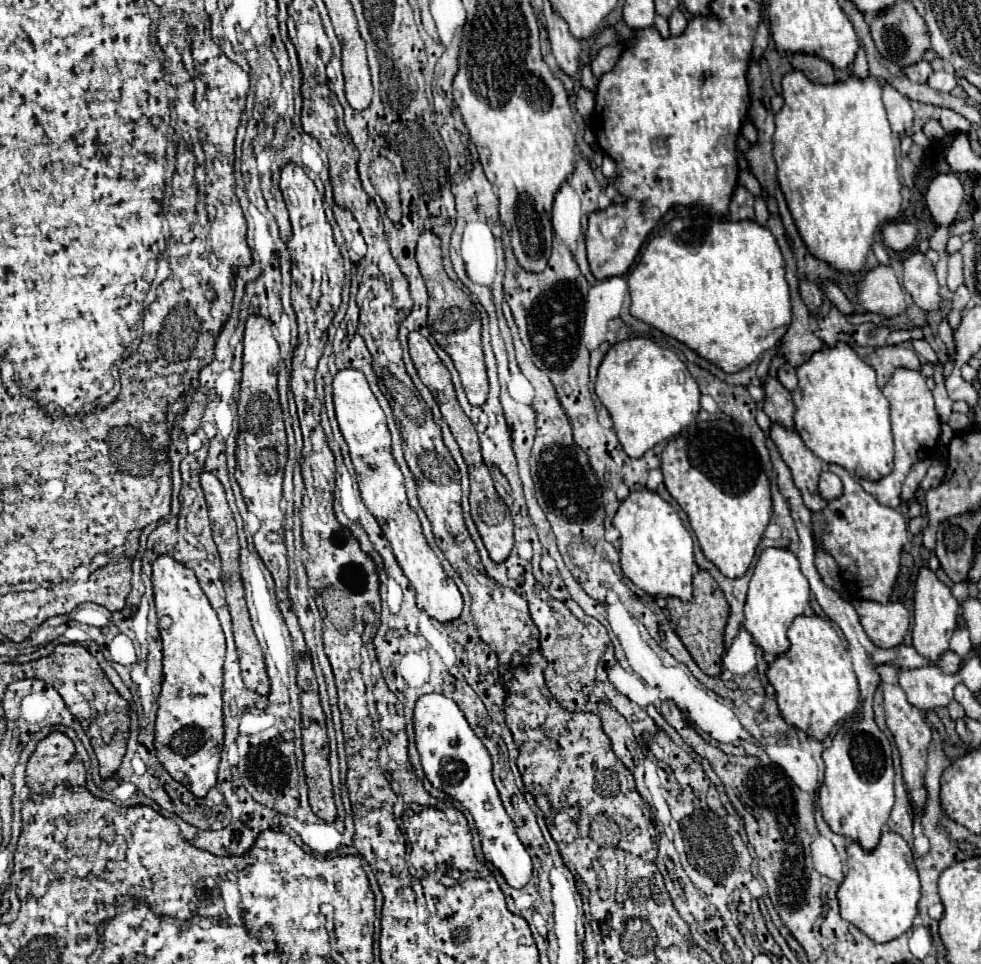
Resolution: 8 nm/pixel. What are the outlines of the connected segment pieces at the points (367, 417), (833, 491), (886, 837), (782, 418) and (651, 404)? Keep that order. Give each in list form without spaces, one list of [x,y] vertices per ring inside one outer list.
[[[355,369],[339,371],[333,379],[333,401],[339,429],[349,445],[351,461],[357,471],[357,483],[363,503],[381,525],[385,537],[393,547],[399,567],[413,585],[417,593],[417,607],[441,623],[455,621],[463,609],[461,593],[453,579],[443,571],[441,561],[437,559],[433,549],[427,545],[417,513],[407,503],[405,481],[391,455],[391,435],[385,423],[385,413],[371,393],[363,373]]]
[[[825,469],[819,477],[819,495],[825,499],[825,501],[831,501],[831,499],[837,499],[843,491],[843,485],[841,485],[841,479],[831,473],[829,469]]]
[[[885,831],[877,849],[865,853],[857,843],[847,847],[847,875],[837,891],[839,913],[875,943],[887,943],[911,929],[921,899],[921,885],[909,845],[901,835]]]
[[[771,375],[767,377],[763,387],[765,387],[765,393],[767,393],[763,411],[769,415],[771,421],[779,421],[783,427],[793,429],[795,407],[793,407],[793,401],[791,401],[791,393]]]
[[[625,339],[609,349],[595,381],[595,393],[613,419],[623,451],[639,459],[647,449],[679,435],[699,413],[699,387],[685,363],[651,339]]]

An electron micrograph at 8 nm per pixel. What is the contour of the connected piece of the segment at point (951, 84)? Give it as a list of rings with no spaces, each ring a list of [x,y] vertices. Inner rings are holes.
[[[941,69],[941,71],[935,71],[929,79],[929,87],[937,89],[937,91],[953,91],[955,87],[959,85],[959,77],[955,71],[947,71],[947,69]]]

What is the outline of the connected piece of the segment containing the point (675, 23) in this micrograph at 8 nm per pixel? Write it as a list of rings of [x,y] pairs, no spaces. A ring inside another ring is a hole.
[[[679,9],[673,11],[673,15],[669,17],[669,27],[671,27],[671,35],[673,35],[673,37],[677,37],[677,35],[681,35],[681,33],[685,31],[687,19],[685,19],[685,15],[683,15]]]

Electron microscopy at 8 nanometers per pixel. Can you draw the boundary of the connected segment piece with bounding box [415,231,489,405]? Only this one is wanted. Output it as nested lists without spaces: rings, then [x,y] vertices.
[[[423,231],[417,241],[415,259],[419,265],[419,271],[425,279],[427,291],[429,291],[429,321],[427,327],[439,347],[453,359],[455,369],[459,371],[465,395],[471,405],[483,405],[487,401],[489,381],[485,373],[485,361],[483,361],[483,349],[481,349],[481,319],[471,303],[471,299],[445,275],[443,261],[441,261],[441,247],[437,235],[431,231]]]

